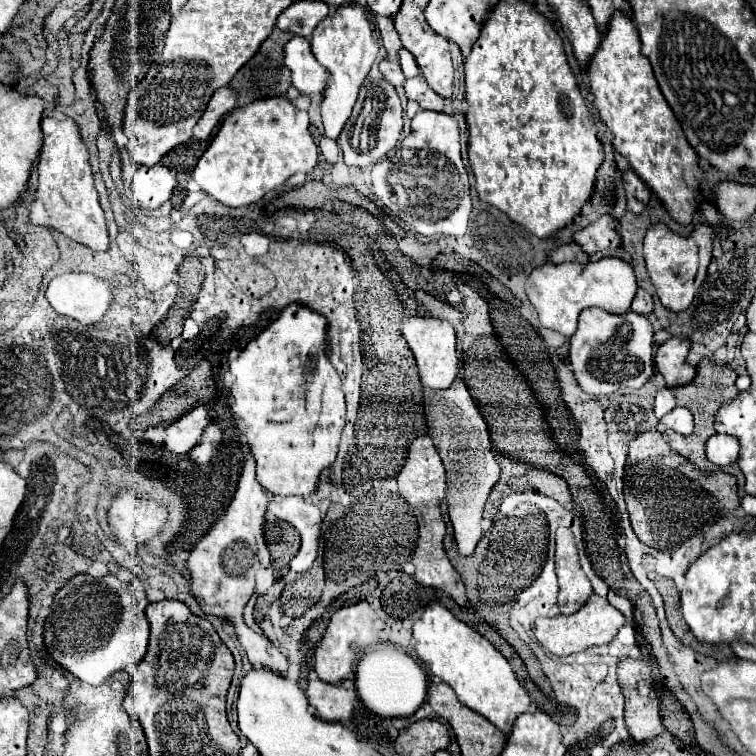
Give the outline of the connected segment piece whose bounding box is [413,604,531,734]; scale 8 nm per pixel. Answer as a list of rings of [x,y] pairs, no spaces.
[[[441,604],[425,608],[423,616],[413,626],[413,638],[417,642],[417,658],[423,662],[427,672],[447,682],[455,690],[461,704],[485,716],[501,732],[509,734],[517,716],[529,710],[529,694],[519,684],[511,664],[493,648],[489,640],[457,620]]]

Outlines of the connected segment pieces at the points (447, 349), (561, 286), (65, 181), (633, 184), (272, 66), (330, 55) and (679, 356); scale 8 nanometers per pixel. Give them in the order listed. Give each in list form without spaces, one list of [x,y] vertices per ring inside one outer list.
[[[411,316],[401,324],[401,334],[413,352],[421,384],[425,388],[449,388],[459,374],[459,360],[457,360],[457,352],[455,352],[453,326],[445,320],[439,320],[439,318]]]
[[[601,258],[589,264],[579,262],[541,264],[527,276],[525,290],[539,314],[539,322],[545,328],[561,332],[563,336],[571,338],[577,330],[577,318],[581,310],[589,306],[599,306],[611,314],[625,314],[637,292],[637,282],[631,264],[619,258]]]
[[[47,116],[41,120],[41,130],[43,148],[37,164],[39,184],[35,200],[31,204],[29,224],[53,228],[91,250],[105,252],[109,248],[105,216],[99,206],[97,190],[93,186],[89,152],[79,136],[79,126],[67,116]]]
[[[629,168],[623,170],[623,192],[627,198],[627,210],[633,214],[641,214],[649,204],[649,188],[643,182],[639,182],[639,176],[633,176]]]
[[[273,30],[271,36],[261,44],[259,52],[235,74],[235,78],[231,80],[231,90],[237,92],[237,106],[245,106],[253,100],[261,100],[261,98],[273,98],[273,96],[285,96],[287,88],[291,86],[291,74],[289,68],[283,62],[283,46],[285,42],[291,38],[289,32],[283,30]]]
[[[359,4],[339,6],[333,14],[329,14],[323,22],[317,24],[311,38],[311,48],[319,64],[327,66],[331,72],[329,84],[323,92],[323,104],[321,104],[321,118],[323,118],[327,138],[337,138],[345,122],[349,120],[359,88],[367,72],[371,70],[371,64],[375,62],[379,46],[381,46],[381,34],[375,26],[375,16],[365,6]]]
[[[673,336],[665,344],[659,346],[655,354],[655,366],[663,374],[665,382],[669,388],[677,386],[681,382],[681,368],[687,364],[687,354],[689,354],[691,342],[685,336]]]

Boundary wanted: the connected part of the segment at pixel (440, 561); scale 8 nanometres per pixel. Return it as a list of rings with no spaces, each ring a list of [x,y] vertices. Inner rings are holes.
[[[423,434],[415,438],[407,450],[407,460],[397,474],[397,484],[399,484],[399,494],[407,500],[407,508],[417,508],[419,518],[417,518],[417,548],[413,554],[413,564],[415,564],[415,580],[421,586],[431,586],[447,592],[461,608],[467,604],[465,596],[465,586],[461,582],[461,576],[457,570],[451,566],[445,550],[443,550],[443,536],[445,536],[445,524],[439,512],[439,502],[445,498],[445,470],[441,464],[441,458],[437,454],[437,448],[433,446],[433,440],[429,434]]]

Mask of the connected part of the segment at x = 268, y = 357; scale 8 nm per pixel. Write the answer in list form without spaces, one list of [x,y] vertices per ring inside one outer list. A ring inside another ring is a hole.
[[[287,306],[281,316],[231,362],[231,374],[235,376],[235,384],[231,386],[231,410],[237,418],[237,430],[245,436],[249,452],[255,458],[257,482],[277,496],[311,496],[317,490],[321,470],[335,462],[337,444],[345,426],[341,380],[327,360],[327,320],[307,306]]]

